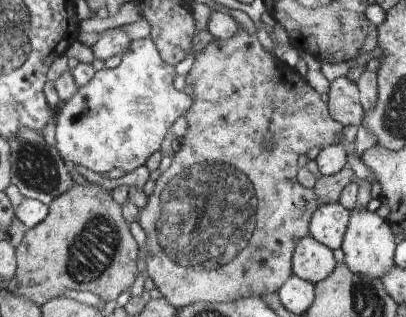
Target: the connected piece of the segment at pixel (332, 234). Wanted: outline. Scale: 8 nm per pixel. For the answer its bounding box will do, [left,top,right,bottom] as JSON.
[310,203,350,251]

